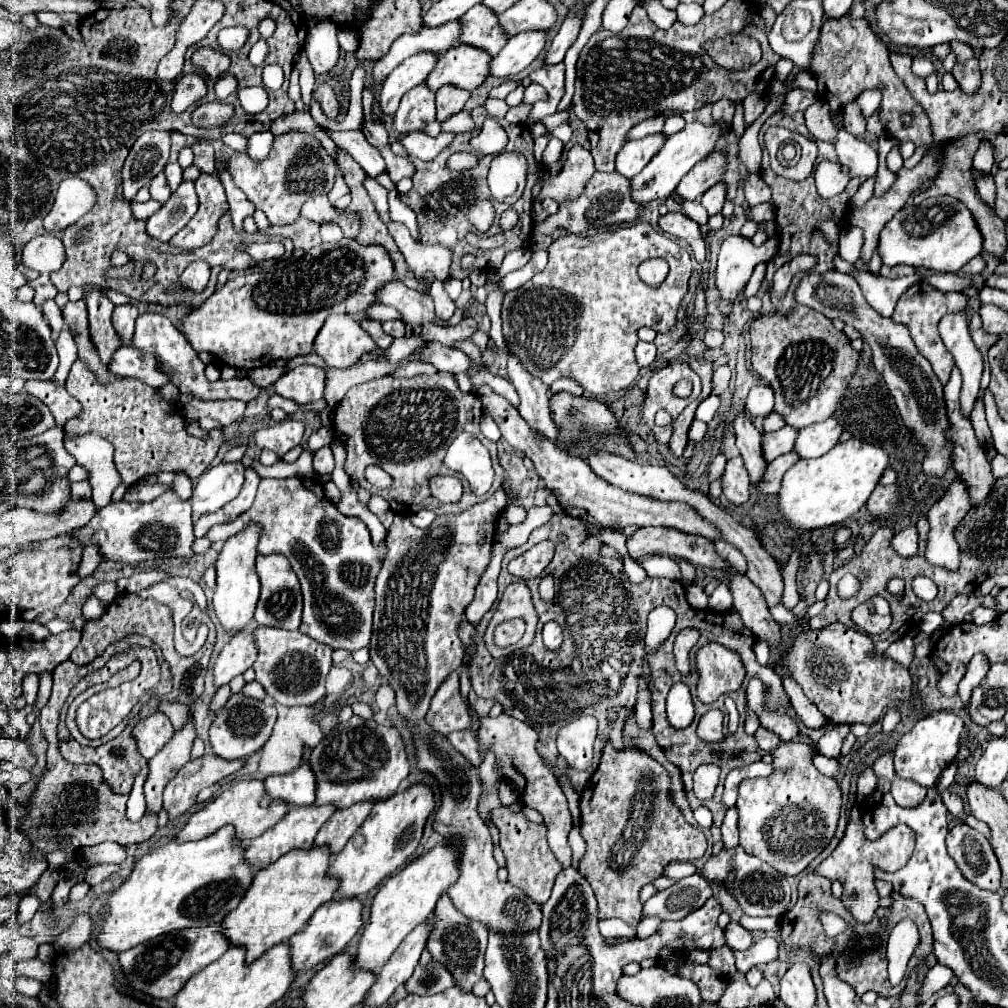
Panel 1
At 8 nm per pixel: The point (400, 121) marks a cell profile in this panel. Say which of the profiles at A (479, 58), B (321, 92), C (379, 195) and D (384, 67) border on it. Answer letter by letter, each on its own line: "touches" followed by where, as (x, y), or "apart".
A: touches (429, 87)
B: apart
C: apart
D: apart

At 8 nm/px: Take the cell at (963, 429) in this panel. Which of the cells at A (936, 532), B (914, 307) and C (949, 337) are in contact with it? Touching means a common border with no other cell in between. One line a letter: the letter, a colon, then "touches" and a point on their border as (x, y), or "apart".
A: touches (967, 488)
B: touches (949, 376)
C: touches (960, 391)

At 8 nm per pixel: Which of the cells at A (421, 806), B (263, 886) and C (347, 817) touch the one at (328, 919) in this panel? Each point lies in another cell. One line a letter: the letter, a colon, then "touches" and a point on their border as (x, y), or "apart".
A: touches (349, 896)
B: touches (311, 916)
C: apart

